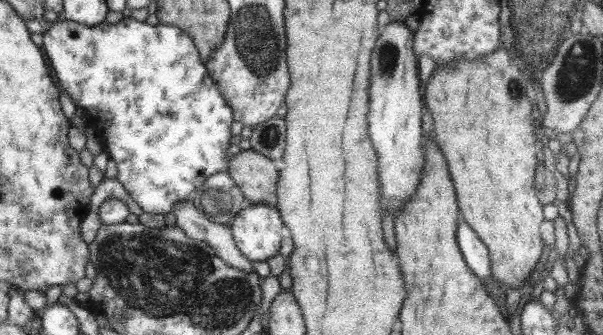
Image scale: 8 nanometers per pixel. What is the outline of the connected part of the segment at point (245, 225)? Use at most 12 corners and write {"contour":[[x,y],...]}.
{"contour":[[245,206],[230,226],[251,262],[280,253],[283,221],[275,206]]}

